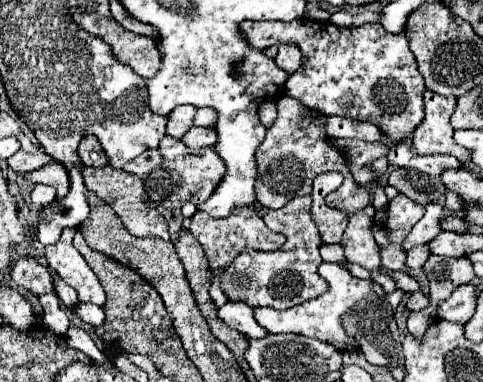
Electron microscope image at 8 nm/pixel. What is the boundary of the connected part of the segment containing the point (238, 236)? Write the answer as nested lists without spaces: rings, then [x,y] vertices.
[[[253,207],[235,209],[235,213],[231,213],[231,217],[223,217],[223,219],[211,219],[207,213],[197,211],[191,217],[189,233],[201,243],[201,247],[205,251],[205,257],[209,261],[209,271],[211,271],[211,289],[209,289],[209,295],[211,295],[211,299],[213,299],[213,303],[217,307],[223,307],[227,303],[227,297],[223,297],[223,291],[219,289],[219,283],[217,283],[219,279],[215,279],[215,277],[219,275],[219,269],[223,269],[223,265],[227,265],[227,261],[231,261],[233,257],[237,257],[239,249],[251,245],[255,249],[269,251],[269,249],[279,249],[285,243],[285,235],[273,233],[265,225],[265,221],[255,213]]]

